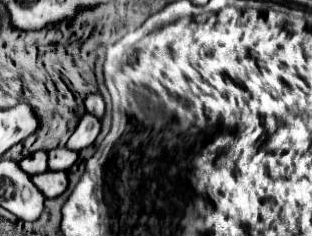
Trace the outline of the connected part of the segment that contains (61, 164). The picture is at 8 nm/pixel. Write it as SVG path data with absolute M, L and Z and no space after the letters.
M65 147L51 149L47 155L49 155L47 163L49 163L51 171L67 171L77 161L77 153L71 149L65 149Z

